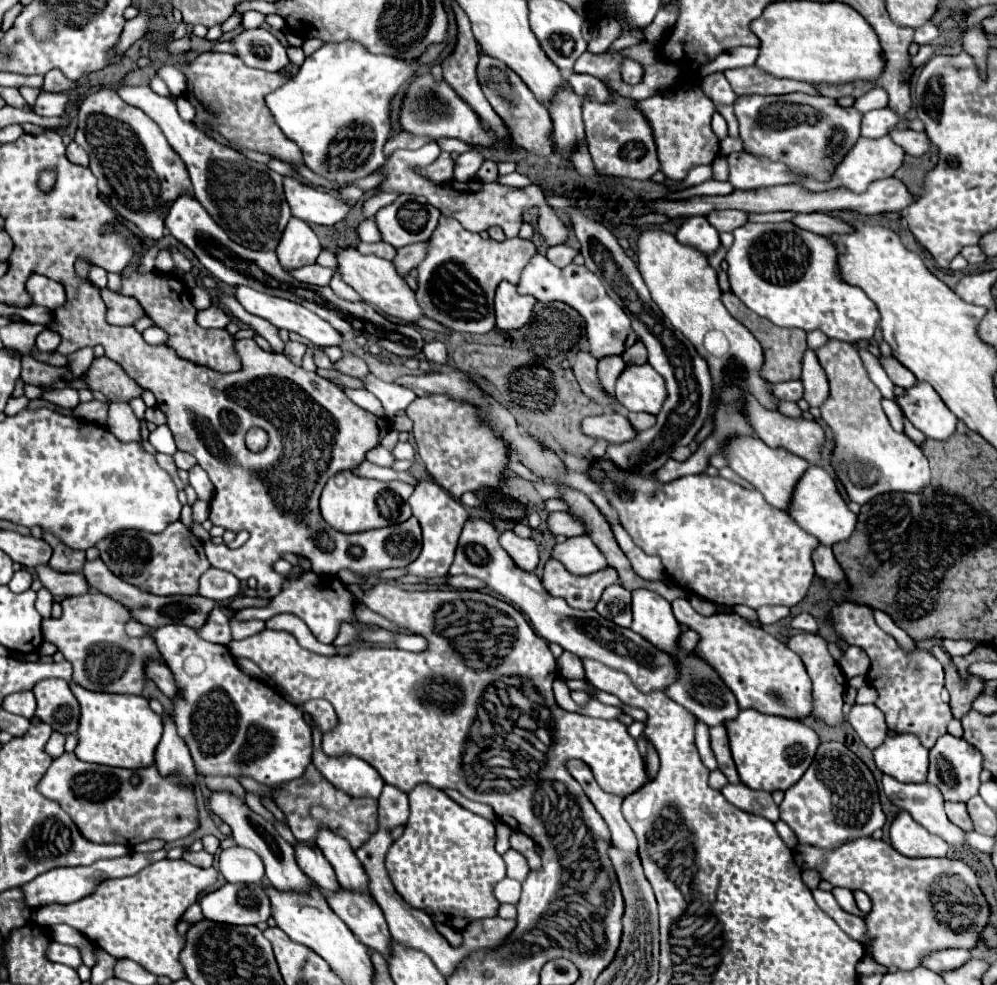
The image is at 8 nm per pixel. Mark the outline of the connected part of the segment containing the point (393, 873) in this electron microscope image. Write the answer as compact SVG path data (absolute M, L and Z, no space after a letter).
M418 784L408 798L410 818L404 834L394 840L386 854L386 870L396 892L412 908L460 932L474 920L496 916L500 902L494 896L494 886L506 876L506 864L494 850L494 824L464 810L428 784Z

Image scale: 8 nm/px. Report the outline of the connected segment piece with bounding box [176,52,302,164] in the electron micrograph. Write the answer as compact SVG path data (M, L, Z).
M218 52L200 54L192 62L184 62L176 66L186 76L186 84L188 84L186 98L196 108L196 118L194 118L196 128L204 130L204 126L210 126L234 144L240 144L270 156L278 156L280 160L302 164L302 152L292 140L282 136L280 128L276 126L274 118L270 116L264 104L264 96L274 92L278 84L284 84L288 76L280 72L250 68L238 56L218 54Z

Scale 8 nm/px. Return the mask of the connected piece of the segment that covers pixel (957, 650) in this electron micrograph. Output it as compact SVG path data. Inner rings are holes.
M942 640L944 650L950 656L964 656L970 654L976 646L980 646L980 642L970 642L970 640Z

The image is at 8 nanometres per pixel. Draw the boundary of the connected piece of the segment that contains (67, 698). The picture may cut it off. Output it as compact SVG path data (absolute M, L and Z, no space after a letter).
M48 678L32 688L36 696L36 718L52 726L54 732L74 734L80 720L80 706L66 680Z

